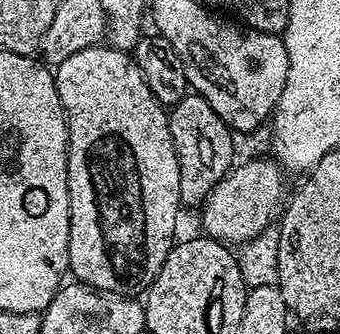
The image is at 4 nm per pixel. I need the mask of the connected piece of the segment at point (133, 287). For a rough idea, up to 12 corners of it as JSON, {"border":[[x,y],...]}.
{"border":[[127,52],[53,77],[69,274],[141,296],[182,207],[170,116]]}

